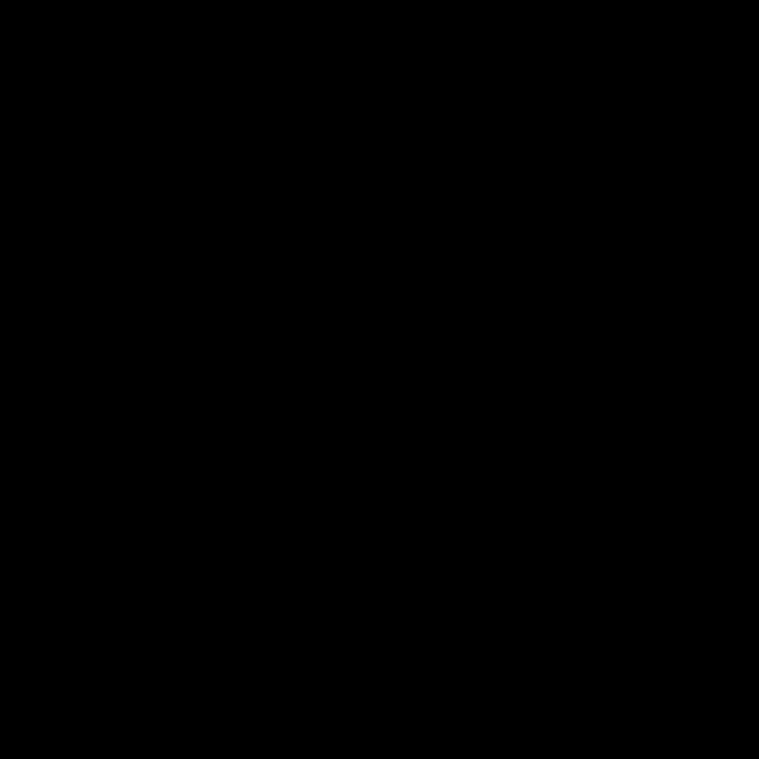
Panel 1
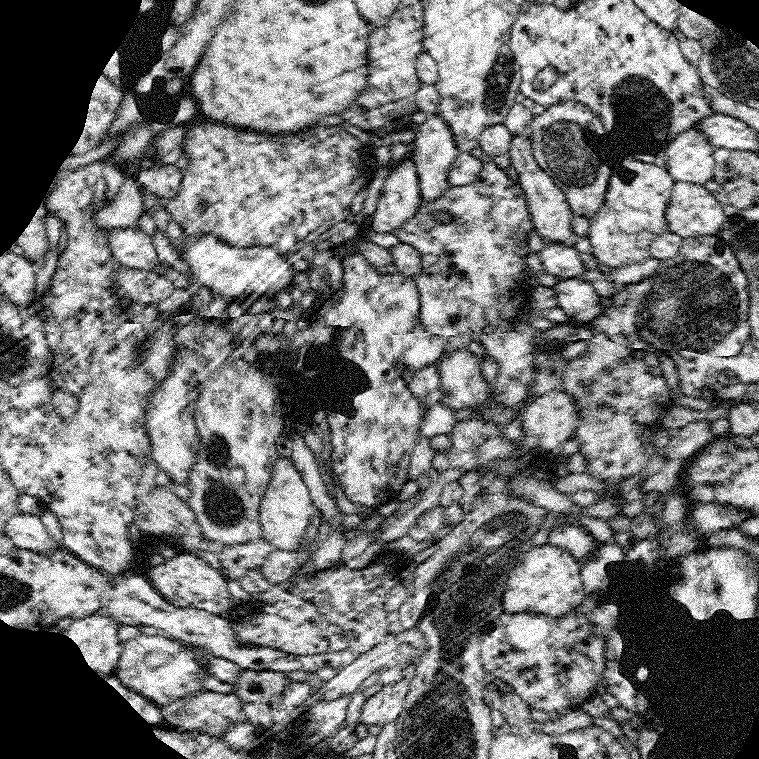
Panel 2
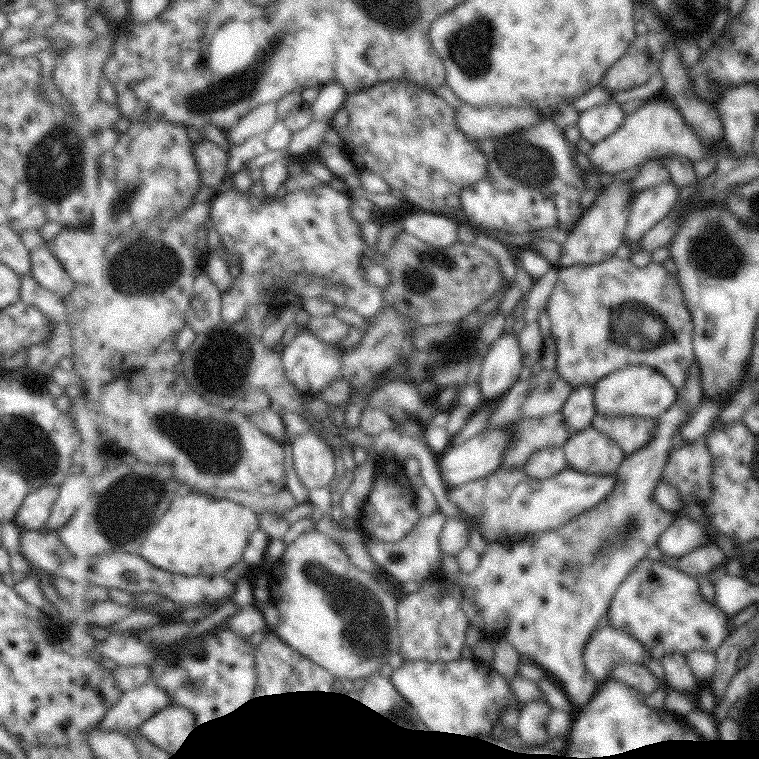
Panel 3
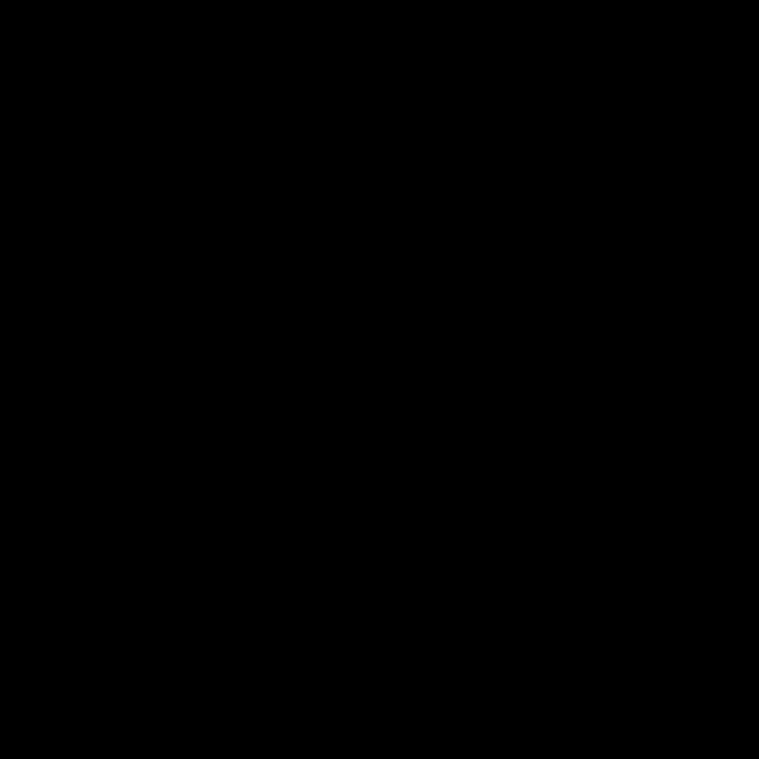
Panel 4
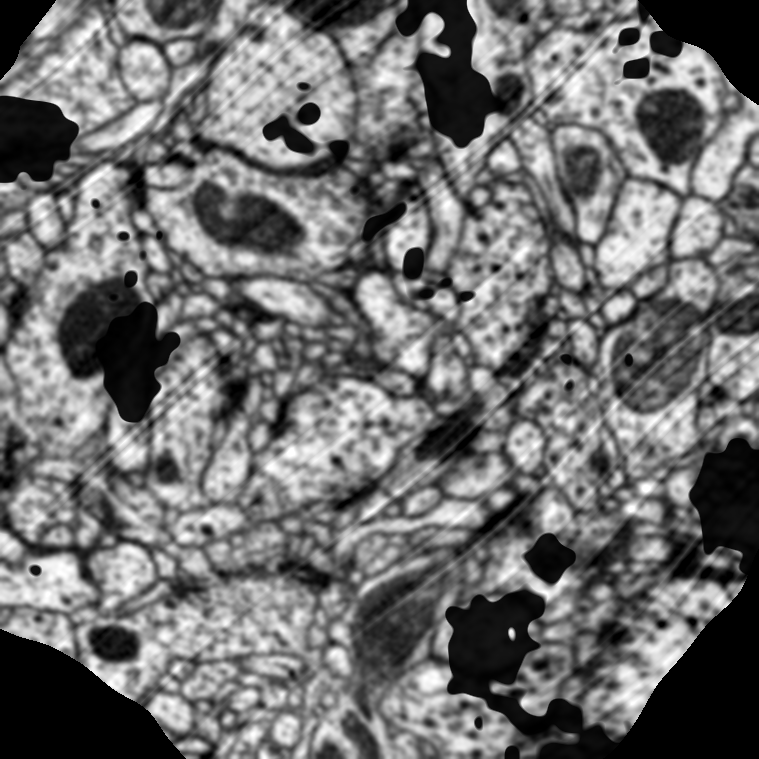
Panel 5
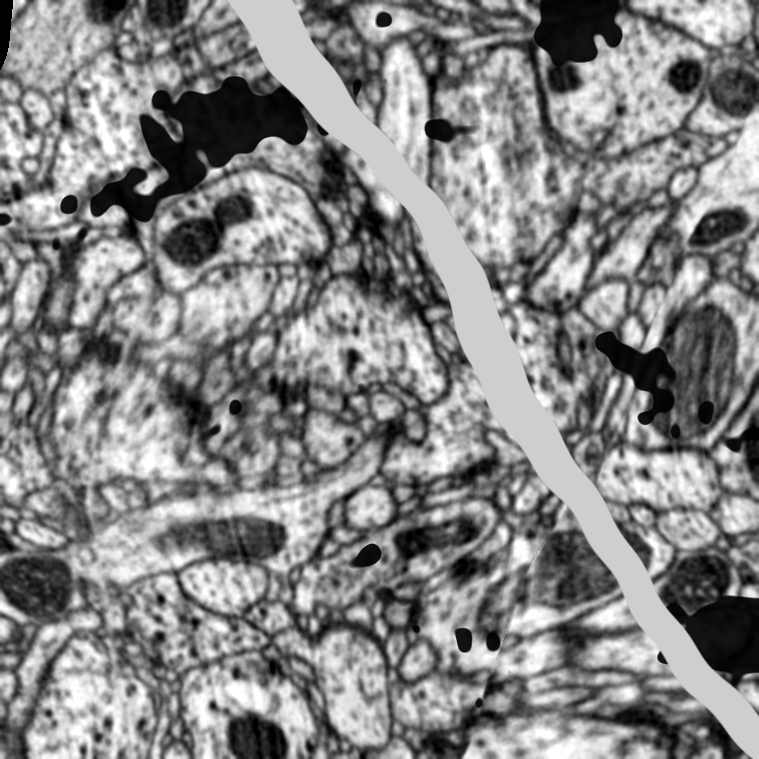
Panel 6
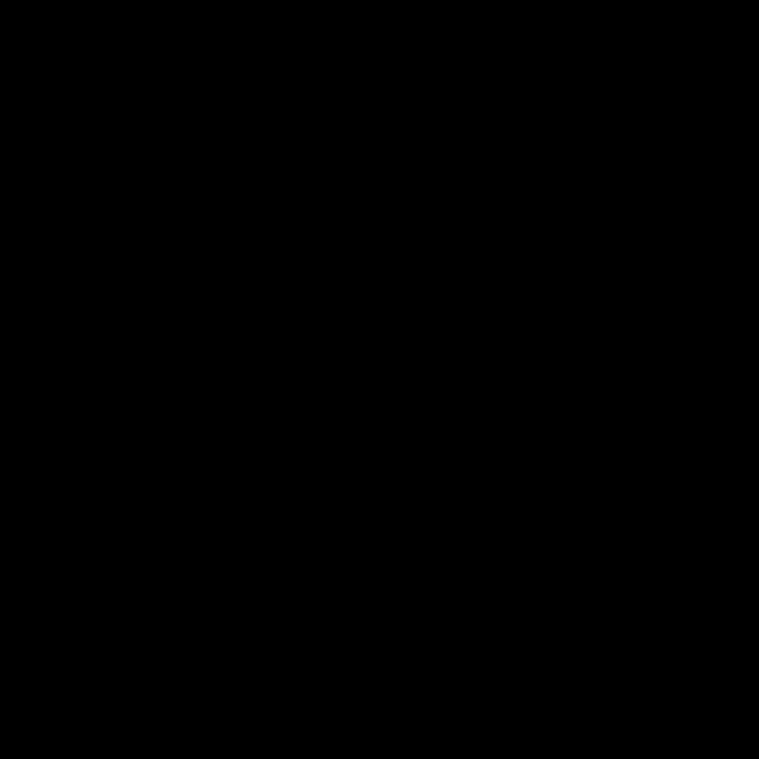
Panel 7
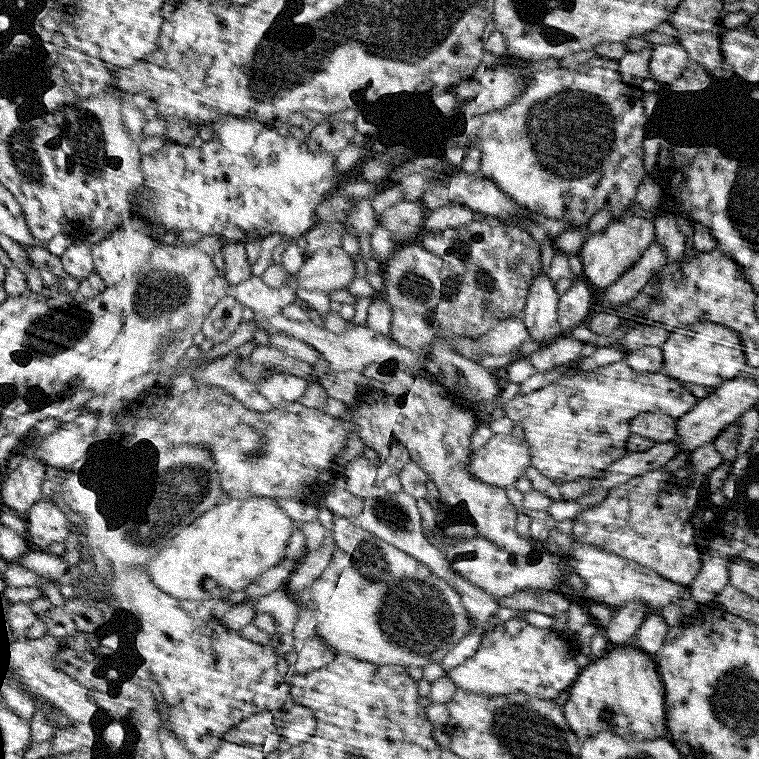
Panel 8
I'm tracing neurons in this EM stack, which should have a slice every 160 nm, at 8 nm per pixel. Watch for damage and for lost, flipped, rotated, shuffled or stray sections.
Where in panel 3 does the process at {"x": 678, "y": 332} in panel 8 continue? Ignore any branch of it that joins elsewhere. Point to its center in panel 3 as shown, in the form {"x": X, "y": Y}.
{"x": 643, "y": 391}

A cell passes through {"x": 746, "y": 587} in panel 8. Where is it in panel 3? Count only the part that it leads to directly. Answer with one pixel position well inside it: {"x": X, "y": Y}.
{"x": 679, "y": 677}

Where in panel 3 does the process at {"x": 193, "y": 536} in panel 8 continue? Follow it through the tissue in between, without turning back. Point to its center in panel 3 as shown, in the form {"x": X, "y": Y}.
{"x": 200, "y": 537}

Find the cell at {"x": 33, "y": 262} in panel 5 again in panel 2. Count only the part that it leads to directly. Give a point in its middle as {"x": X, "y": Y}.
{"x": 16, "y": 271}

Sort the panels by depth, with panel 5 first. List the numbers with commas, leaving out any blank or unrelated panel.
5, 2, 6, 3, 8

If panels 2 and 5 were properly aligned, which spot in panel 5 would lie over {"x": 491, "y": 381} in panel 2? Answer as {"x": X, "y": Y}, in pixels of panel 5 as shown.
{"x": 473, "y": 402}

